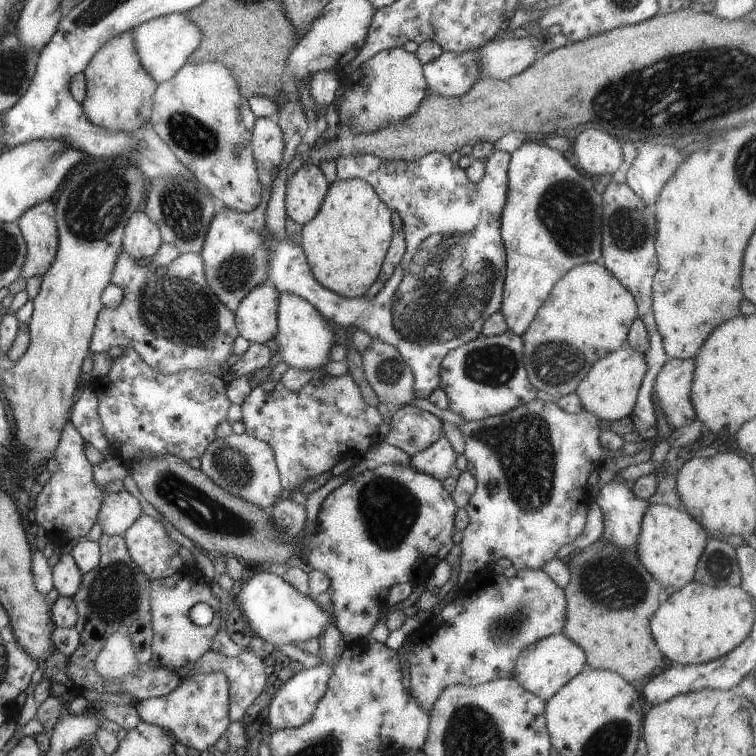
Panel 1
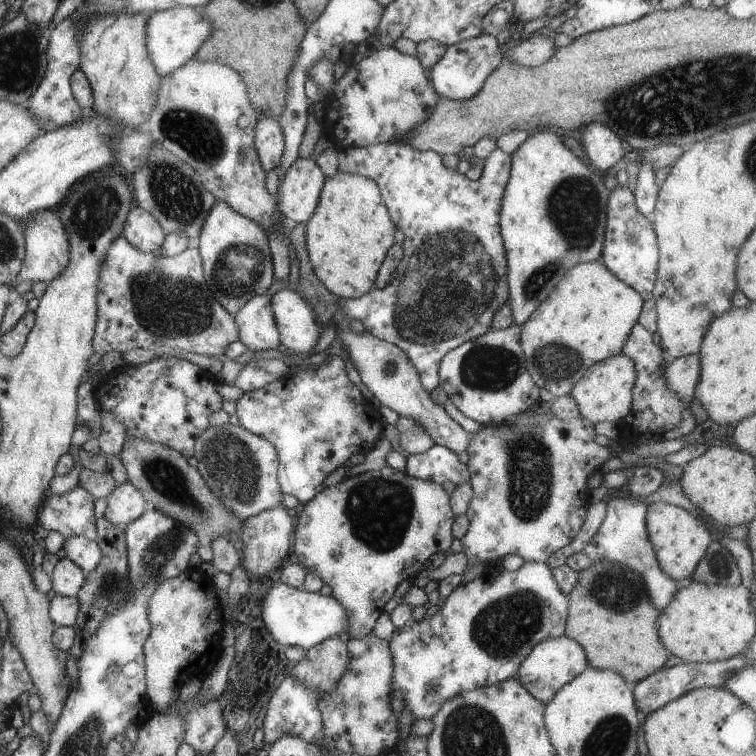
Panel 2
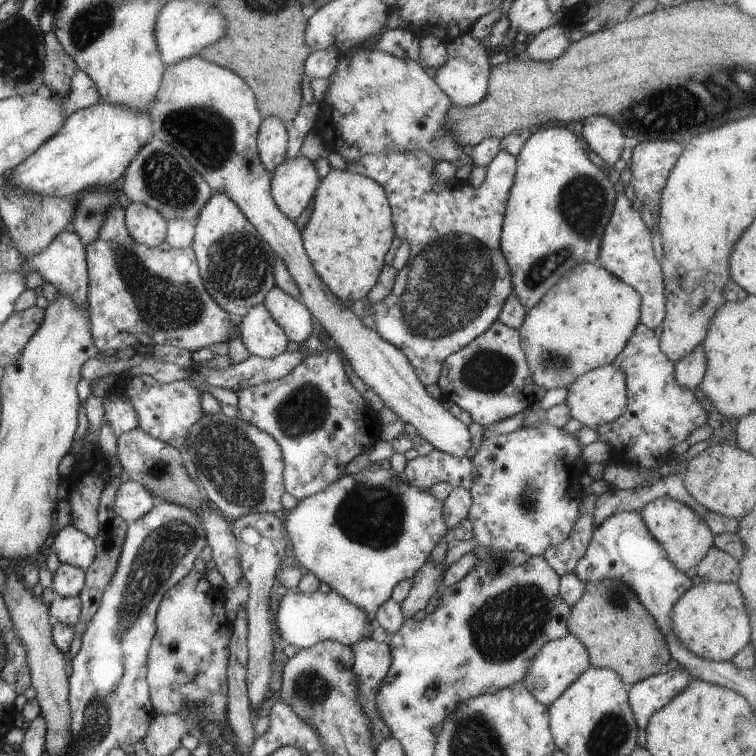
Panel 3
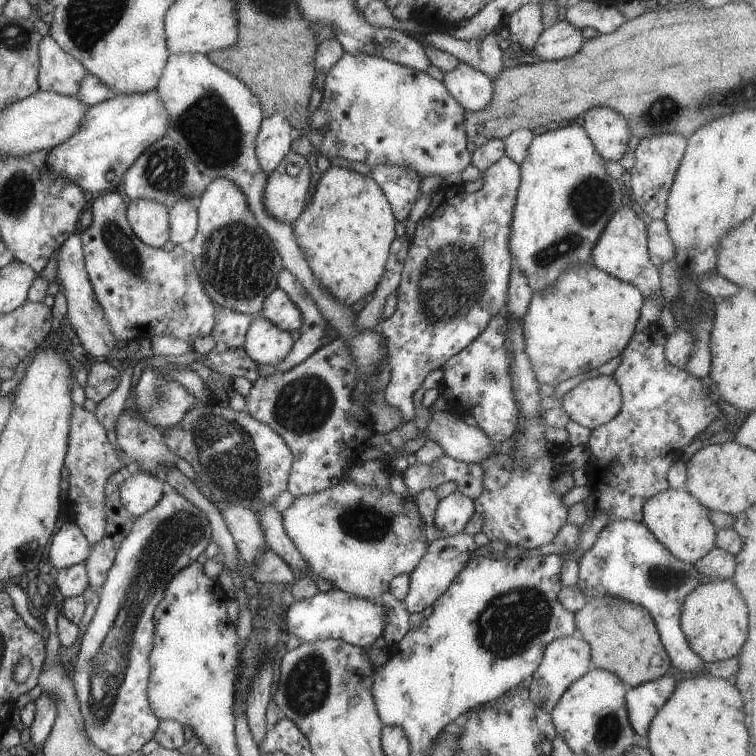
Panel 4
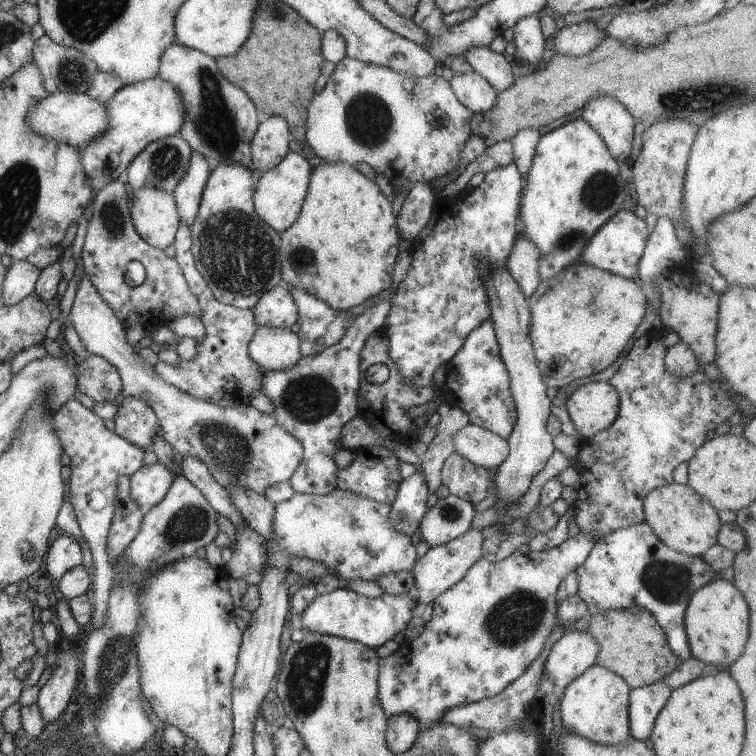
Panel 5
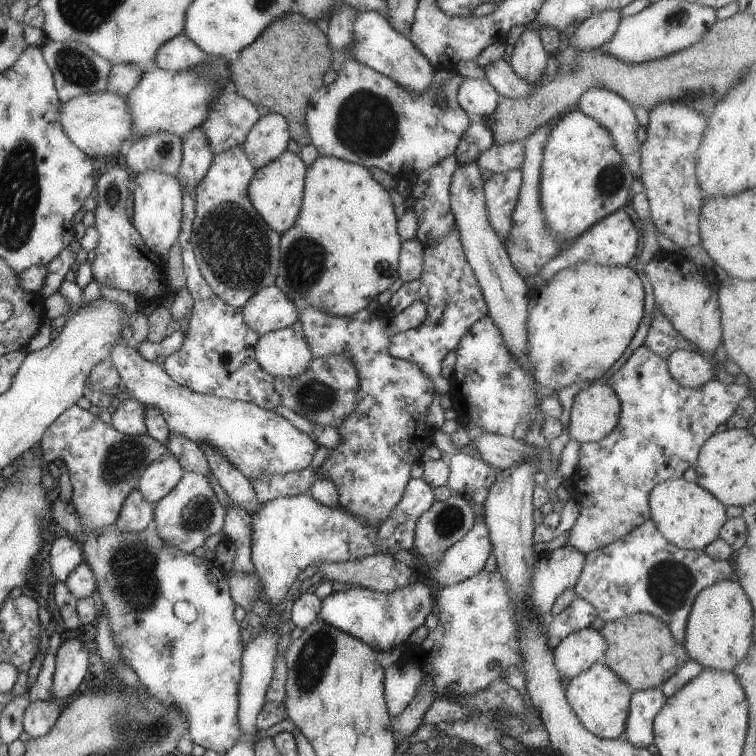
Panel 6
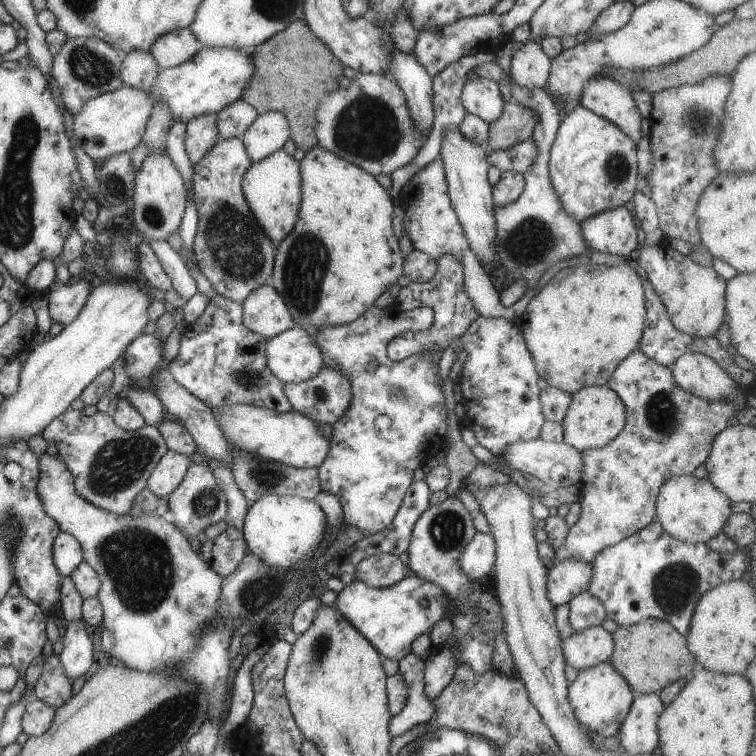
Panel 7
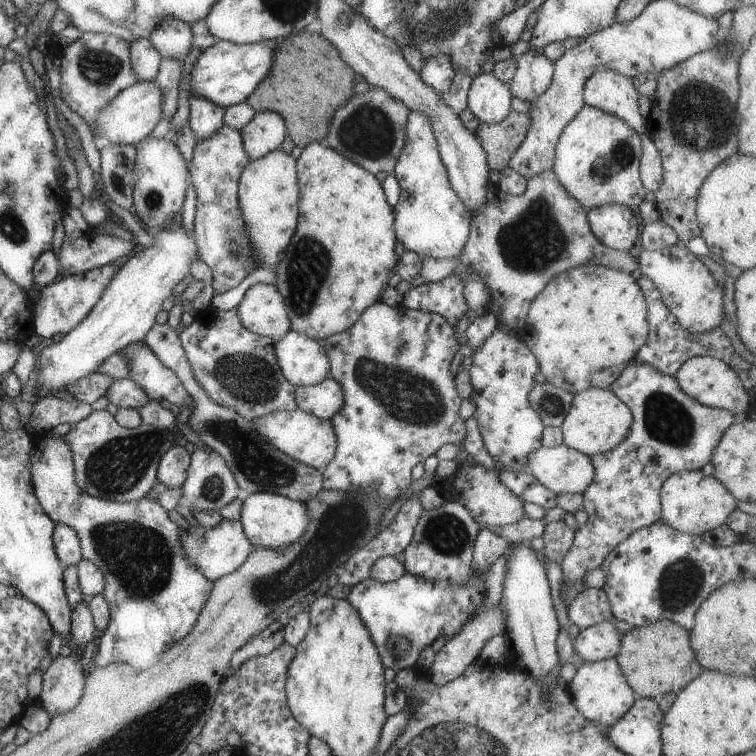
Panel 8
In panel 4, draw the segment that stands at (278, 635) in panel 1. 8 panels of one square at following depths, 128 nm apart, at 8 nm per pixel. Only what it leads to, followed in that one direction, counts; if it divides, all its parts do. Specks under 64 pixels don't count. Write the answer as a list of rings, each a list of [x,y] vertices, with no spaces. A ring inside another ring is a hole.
[[[332,589],[319,591],[311,598],[304,598],[290,604],[286,614],[288,632],[294,634],[302,642],[316,640],[339,639],[362,649],[373,646],[376,639],[383,634],[386,624],[386,610],[381,601],[357,598]]]

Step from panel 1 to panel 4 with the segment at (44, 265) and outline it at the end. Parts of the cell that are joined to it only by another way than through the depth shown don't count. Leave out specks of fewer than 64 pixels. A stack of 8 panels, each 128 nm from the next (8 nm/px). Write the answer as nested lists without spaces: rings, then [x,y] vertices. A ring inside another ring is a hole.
[[[80,231],[68,236],[58,249],[56,278],[61,281],[60,289],[64,292],[64,296],[66,296],[68,322],[72,325],[72,331],[78,342],[84,347],[83,351],[86,354],[92,355],[92,361],[95,358],[106,360],[111,356],[120,356],[120,352],[115,349],[117,342],[114,340],[112,332],[110,332],[110,326],[106,324],[104,312],[99,307],[94,289],[86,273],[85,255]]]

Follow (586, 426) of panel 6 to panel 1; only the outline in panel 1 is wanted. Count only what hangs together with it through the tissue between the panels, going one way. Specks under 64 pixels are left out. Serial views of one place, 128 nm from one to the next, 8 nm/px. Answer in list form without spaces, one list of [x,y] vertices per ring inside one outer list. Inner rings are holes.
[[[624,344],[618,350],[598,360],[582,379],[575,392],[580,397],[583,407],[598,416],[600,420],[617,421],[630,417],[647,368],[644,354]]]

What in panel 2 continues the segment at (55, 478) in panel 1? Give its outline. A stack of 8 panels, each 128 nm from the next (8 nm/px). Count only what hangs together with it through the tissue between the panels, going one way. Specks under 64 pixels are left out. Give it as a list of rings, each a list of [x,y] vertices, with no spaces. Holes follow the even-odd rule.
[[[80,485],[68,494],[53,495],[48,493],[39,510],[38,524],[41,524],[49,531],[57,530],[65,540],[72,535],[82,535],[94,541],[97,537],[97,518],[94,517],[94,502],[94,496]]]

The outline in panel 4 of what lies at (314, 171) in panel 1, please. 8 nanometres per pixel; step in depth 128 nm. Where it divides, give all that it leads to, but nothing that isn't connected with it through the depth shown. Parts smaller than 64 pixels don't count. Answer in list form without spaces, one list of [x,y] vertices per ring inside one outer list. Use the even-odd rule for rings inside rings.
[[[291,150],[267,177],[263,190],[265,209],[276,220],[292,224],[307,205],[308,190],[308,160]]]

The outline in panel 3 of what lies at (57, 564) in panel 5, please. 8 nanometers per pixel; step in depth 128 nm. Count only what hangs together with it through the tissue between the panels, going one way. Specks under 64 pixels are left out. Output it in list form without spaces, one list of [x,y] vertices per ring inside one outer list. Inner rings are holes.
[[[68,524],[53,536],[53,547],[59,560],[86,570],[97,555],[95,540]]]

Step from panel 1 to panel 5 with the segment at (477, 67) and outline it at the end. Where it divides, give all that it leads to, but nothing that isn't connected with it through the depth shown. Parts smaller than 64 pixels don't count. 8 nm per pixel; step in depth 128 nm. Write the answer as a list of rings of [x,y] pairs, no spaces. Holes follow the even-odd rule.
[[[476,71],[456,74],[449,83],[458,100],[473,113],[489,111],[496,104],[498,91]]]

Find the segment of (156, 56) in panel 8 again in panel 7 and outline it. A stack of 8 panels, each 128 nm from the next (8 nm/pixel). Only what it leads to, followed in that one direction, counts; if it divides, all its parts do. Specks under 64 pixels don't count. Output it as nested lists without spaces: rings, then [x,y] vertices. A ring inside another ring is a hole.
[[[136,49],[124,57],[120,76],[124,85],[149,91],[161,69],[149,50]]]

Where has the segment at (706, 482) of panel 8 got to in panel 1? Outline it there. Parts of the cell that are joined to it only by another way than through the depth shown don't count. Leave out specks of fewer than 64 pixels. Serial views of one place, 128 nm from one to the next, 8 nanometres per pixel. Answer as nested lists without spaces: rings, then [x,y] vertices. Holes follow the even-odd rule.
[[[652,504],[641,522],[637,552],[648,572],[663,588],[678,590],[694,581],[698,561],[709,538],[705,528],[686,511],[669,505]]]

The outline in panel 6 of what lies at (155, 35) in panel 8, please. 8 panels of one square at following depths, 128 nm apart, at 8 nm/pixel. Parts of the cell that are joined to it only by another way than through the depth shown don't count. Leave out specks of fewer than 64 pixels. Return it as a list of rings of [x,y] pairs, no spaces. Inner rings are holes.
[[[183,32],[158,47],[155,62],[160,69],[185,71],[207,65],[210,57]]]

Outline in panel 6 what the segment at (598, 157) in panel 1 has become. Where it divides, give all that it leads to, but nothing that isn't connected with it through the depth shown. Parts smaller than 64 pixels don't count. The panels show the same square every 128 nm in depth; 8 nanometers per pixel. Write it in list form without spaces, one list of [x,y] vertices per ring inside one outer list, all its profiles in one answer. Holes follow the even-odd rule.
[[[593,88],[582,94],[578,101],[578,108],[586,116],[597,120],[612,135],[615,147],[624,157],[627,166],[631,168],[631,171],[636,177],[640,178],[641,143],[636,137],[639,124],[638,117],[636,117],[637,113],[634,111],[631,102],[610,89]]]

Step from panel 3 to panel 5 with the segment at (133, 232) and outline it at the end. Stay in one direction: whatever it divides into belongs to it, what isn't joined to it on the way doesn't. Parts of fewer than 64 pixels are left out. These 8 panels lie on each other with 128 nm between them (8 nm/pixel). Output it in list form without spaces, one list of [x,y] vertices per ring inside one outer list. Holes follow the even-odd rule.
[[[142,187],[133,193],[131,217],[138,234],[154,248],[168,248],[181,225],[174,193],[154,187]]]

